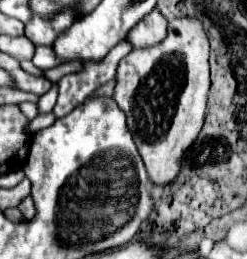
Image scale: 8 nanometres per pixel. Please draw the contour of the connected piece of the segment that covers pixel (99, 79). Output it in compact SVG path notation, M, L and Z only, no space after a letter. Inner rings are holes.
M123 40L101 62L83 62L81 72L73 72L73 74L63 76L57 82L59 98L53 108L55 118L69 114L73 108L83 104L99 86L115 80L117 64L129 52L131 52L131 46L127 44L127 40Z

